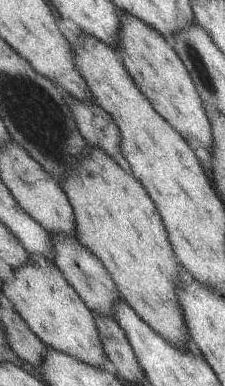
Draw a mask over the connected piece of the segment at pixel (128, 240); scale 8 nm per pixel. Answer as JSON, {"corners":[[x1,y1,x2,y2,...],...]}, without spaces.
{"corners":[[90,146,87,148,87,155,67,172,67,175,60,180,60,184,74,213,76,238,106,267,120,298,128,303,134,312,154,329,154,332,163,336,170,344,194,349,182,309,177,301,177,286,186,275,173,256,165,226,142,183,126,172,102,149]]}

